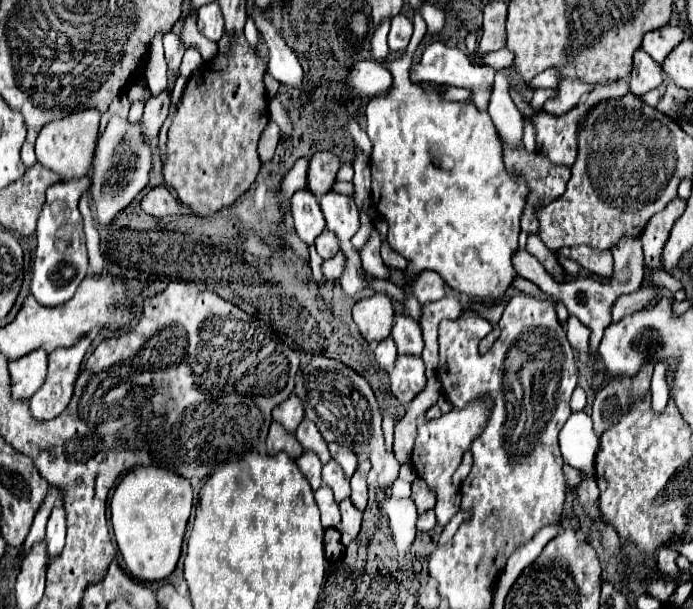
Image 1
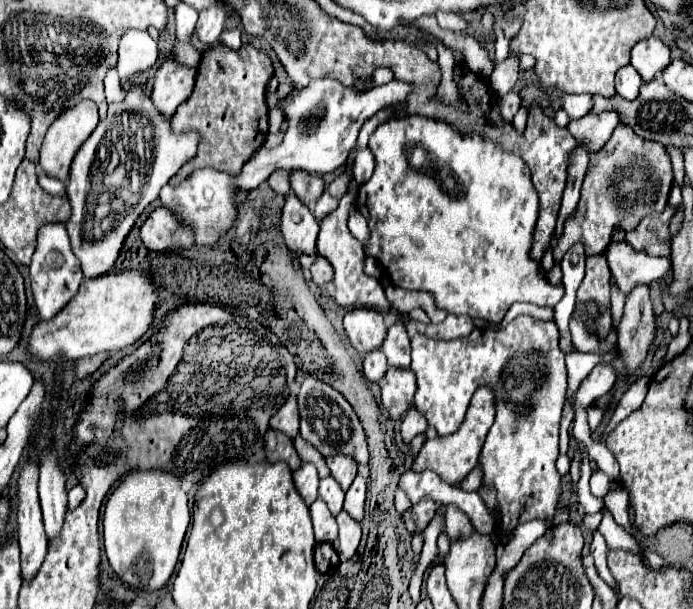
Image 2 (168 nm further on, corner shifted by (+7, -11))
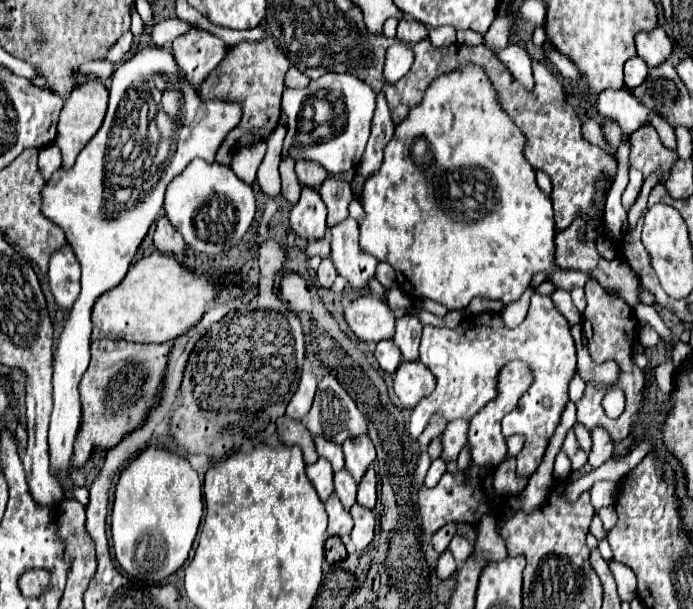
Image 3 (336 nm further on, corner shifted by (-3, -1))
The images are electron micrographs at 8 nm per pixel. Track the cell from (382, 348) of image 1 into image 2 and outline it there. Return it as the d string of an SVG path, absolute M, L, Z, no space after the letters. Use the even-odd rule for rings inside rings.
M374 350L370 354L366 354L364 358L364 376L370 382L380 382L382 376L386 374L388 364L386 364L386 356L382 350Z

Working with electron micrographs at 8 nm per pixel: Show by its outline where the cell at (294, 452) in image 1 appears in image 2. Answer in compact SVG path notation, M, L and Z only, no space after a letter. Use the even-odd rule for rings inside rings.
M268 430L266 432L266 440L264 440L264 450L266 450L266 458L268 462L286 462L292 470L300 468L300 458L294 450L294 442L278 432L278 430Z

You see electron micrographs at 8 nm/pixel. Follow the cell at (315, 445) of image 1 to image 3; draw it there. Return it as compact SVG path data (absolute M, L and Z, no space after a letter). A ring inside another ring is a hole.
M314 436L314 444L316 444L318 454L320 454L322 458L330 460L330 464L332 464L332 470L334 470L334 472L344 468L344 454L342 454L342 450L340 450L340 446L338 446L338 444L328 442L326 438L320 438L320 436Z

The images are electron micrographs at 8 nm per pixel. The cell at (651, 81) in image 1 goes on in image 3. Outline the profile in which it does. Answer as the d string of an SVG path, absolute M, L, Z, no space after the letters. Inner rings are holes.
M634 56L630 58L626 64L624 64L624 84L626 88L636 88L644 82L648 74L648 66L646 62L640 58L640 56Z

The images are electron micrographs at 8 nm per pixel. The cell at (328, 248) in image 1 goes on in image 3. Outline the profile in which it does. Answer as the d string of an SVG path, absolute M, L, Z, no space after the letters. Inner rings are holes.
M324 258L316 274L318 274L318 282L320 282L320 286L322 286L322 288L330 288L330 286L334 284L334 278L336 278L338 272L336 272L332 260L330 260L330 258Z

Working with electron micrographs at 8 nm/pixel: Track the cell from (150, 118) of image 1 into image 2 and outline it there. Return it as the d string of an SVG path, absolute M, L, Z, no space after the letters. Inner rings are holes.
M172 52L166 54L166 58L160 62L154 74L154 90L152 90L152 100L164 116L172 116L178 104L190 98L196 74L198 74L196 68L178 64Z

